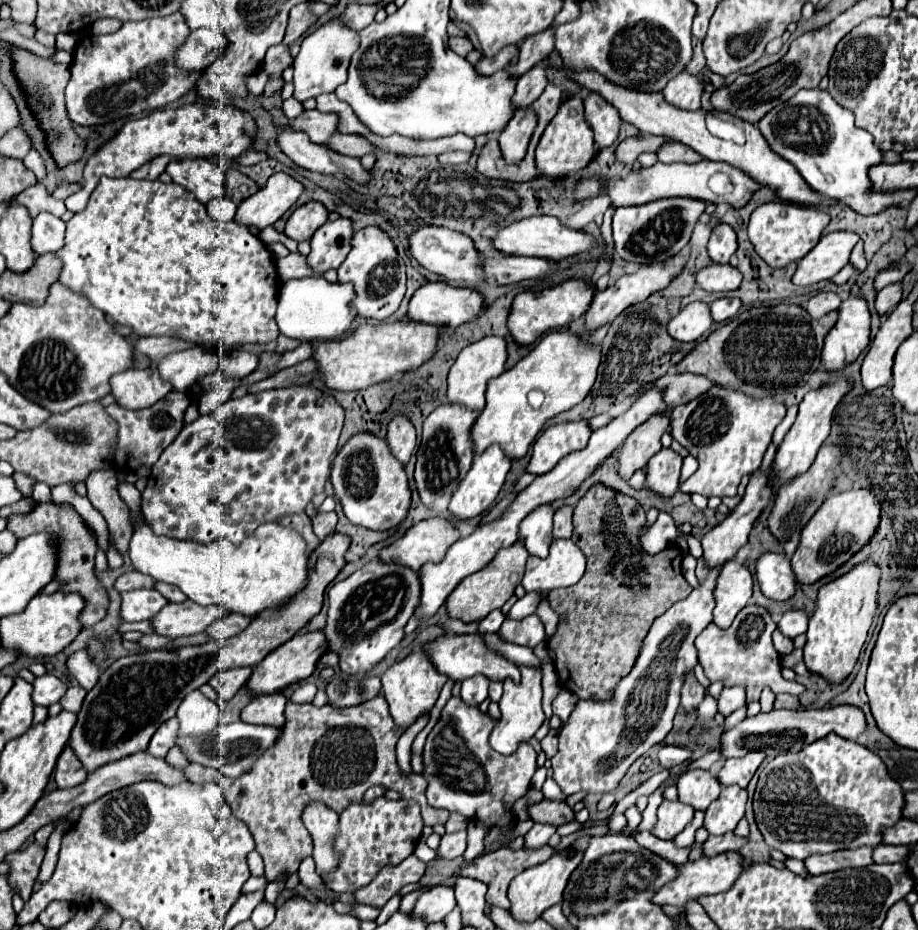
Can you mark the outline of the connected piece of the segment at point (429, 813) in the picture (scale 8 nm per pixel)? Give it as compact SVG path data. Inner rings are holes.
M384 695L348 709L330 705L314 707L312 703L296 705L288 701L284 717L286 723L278 743L274 743L274 747L270 747L270 751L266 751L246 775L220 779L214 769L196 763L190 763L184 769L186 781L218 781L232 813L248 825L256 841L256 851L264 859L264 877L268 883L296 873L302 859L312 855L312 837L300 819L310 801L322 801L330 809L342 811L352 799L362 799L366 789L382 785L398 791L404 799L416 799L426 825L446 823L448 811L434 809L426 803L426 779L414 773L402 775L396 763L396 743L400 733L388 713ZM326 733L328 737L324 737Z

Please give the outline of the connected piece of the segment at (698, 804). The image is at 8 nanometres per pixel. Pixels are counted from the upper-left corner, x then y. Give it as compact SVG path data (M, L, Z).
M690 769L678 779L676 789L678 789L678 801L694 807L696 811L706 811L708 805L720 795L722 785L710 771Z

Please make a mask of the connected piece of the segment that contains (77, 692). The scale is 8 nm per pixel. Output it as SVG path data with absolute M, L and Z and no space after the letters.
M70 685L68 691L66 691L66 695L64 695L64 699L62 699L60 703L62 703L64 709L78 713L80 707L82 707L82 699L84 699L84 697L86 697L86 691L84 691L82 687L78 687L78 685Z

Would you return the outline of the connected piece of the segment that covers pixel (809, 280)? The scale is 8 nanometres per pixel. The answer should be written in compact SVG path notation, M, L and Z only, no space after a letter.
M836 231L824 235L818 245L798 261L798 269L792 277L794 285L806 287L818 281L832 279L850 259L852 247L858 243L858 235L848 231Z

